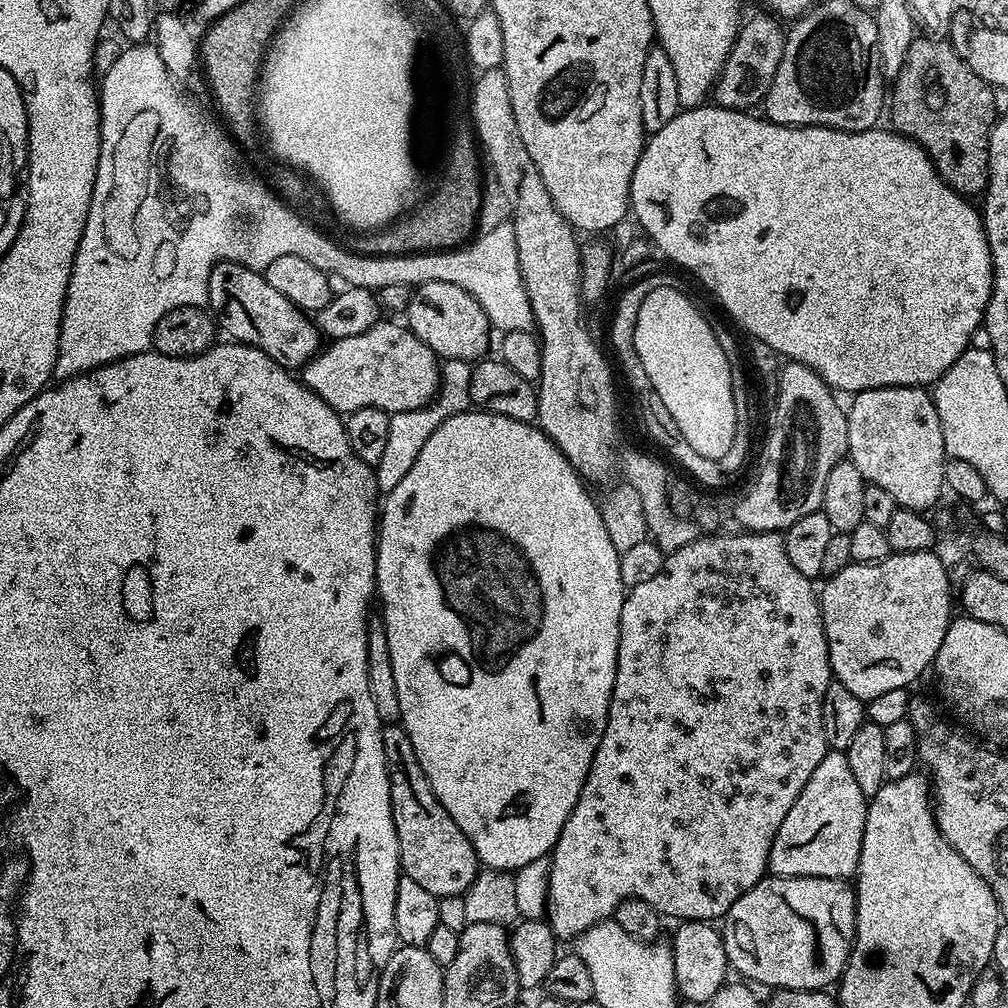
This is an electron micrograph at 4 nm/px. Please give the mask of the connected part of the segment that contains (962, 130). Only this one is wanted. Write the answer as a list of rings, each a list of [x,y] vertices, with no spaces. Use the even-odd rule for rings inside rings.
[[[917,38],[910,50],[906,50],[906,62],[898,70],[890,84],[891,127],[902,136],[908,136],[915,144],[924,147],[924,153],[932,159],[936,172],[955,192],[965,198],[976,198],[988,186],[988,137],[990,125],[997,119],[996,92],[944,41],[944,38]]]

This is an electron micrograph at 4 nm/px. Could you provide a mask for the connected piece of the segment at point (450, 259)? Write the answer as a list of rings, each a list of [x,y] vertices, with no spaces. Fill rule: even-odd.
[[[511,223],[496,224],[489,232],[478,236],[469,239],[458,248],[450,248],[443,252],[411,252],[405,256],[362,256],[349,250],[348,266],[340,268],[336,264],[330,264],[328,275],[345,280],[343,283],[353,288],[366,288],[373,294],[380,292],[382,286],[406,286],[415,290],[417,286],[426,282],[454,282],[454,286],[462,286],[466,294],[476,299],[489,321],[500,322],[501,329],[524,328],[524,319],[527,321],[532,317],[532,305],[528,303],[526,286],[522,282],[522,270],[518,266],[518,242],[514,238]]]

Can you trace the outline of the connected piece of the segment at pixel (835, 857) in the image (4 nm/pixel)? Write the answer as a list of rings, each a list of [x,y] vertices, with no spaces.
[[[835,750],[827,752],[822,762],[818,762],[814,774],[810,774],[810,782],[802,786],[798,802],[790,806],[790,814],[786,814],[786,818],[782,818],[782,826],[778,826],[778,834],[768,855],[768,872],[773,876],[813,876],[835,880],[855,877],[858,858],[862,854],[862,834],[866,830],[868,801],[869,797],[864,795],[864,791],[855,781],[844,753]]]

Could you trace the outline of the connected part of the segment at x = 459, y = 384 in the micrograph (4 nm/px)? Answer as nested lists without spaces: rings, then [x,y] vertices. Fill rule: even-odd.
[[[450,360],[443,365],[440,373],[440,391],[436,393],[436,399],[424,408],[410,410],[409,412],[397,412],[390,422],[390,435],[386,437],[386,450],[382,450],[382,462],[374,465],[376,474],[376,487],[381,493],[387,494],[410,474],[410,466],[414,466],[414,458],[422,454],[422,446],[426,446],[426,438],[438,430],[438,426],[446,418],[450,418],[459,412],[469,411],[468,391],[470,390],[470,374],[472,364],[467,360]]]

